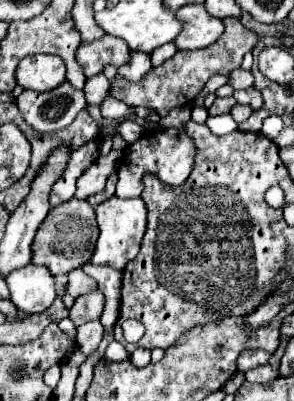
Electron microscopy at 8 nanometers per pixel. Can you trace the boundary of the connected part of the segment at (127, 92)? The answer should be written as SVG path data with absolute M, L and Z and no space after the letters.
M226 18L224 20L226 30L224 34L208 48L204 50L190 50L190 52L176 52L170 60L162 62L160 66L150 68L150 72L138 80L138 82L130 82L124 76L116 74L116 78L112 80L112 88L110 94L136 108L136 106L146 106L156 110L160 116L166 116L172 108L176 106L186 106L190 104L204 88L204 84L210 80L210 76L214 74L230 74L234 68L238 68L242 64L242 58L246 52L252 52L252 48L258 44L260 36L256 32L248 32L238 18Z

